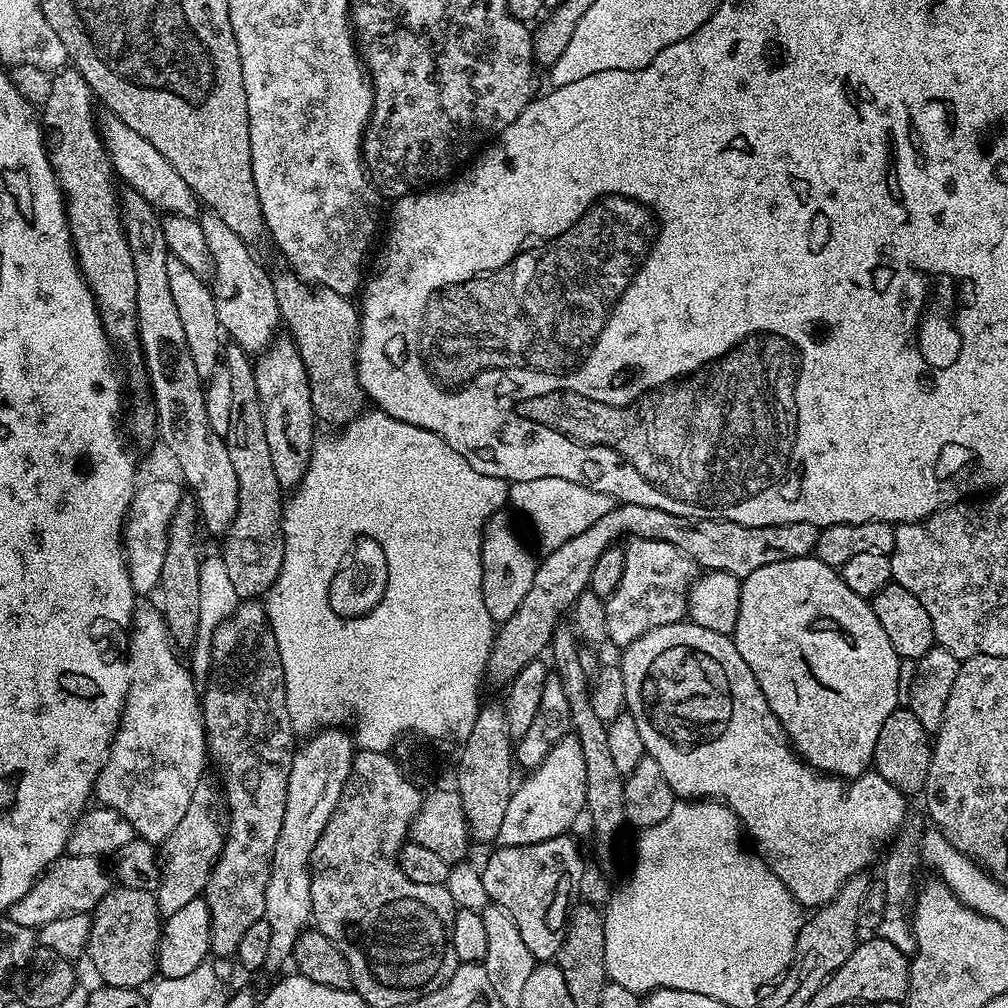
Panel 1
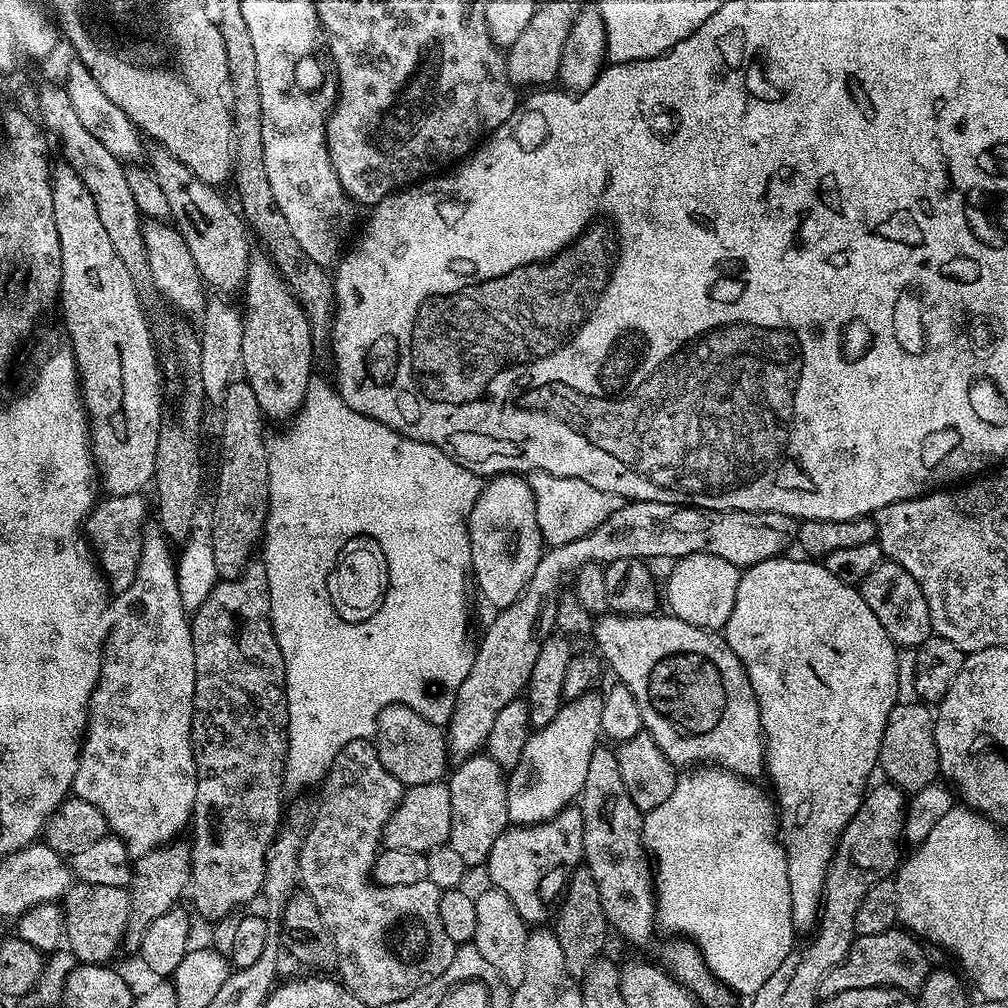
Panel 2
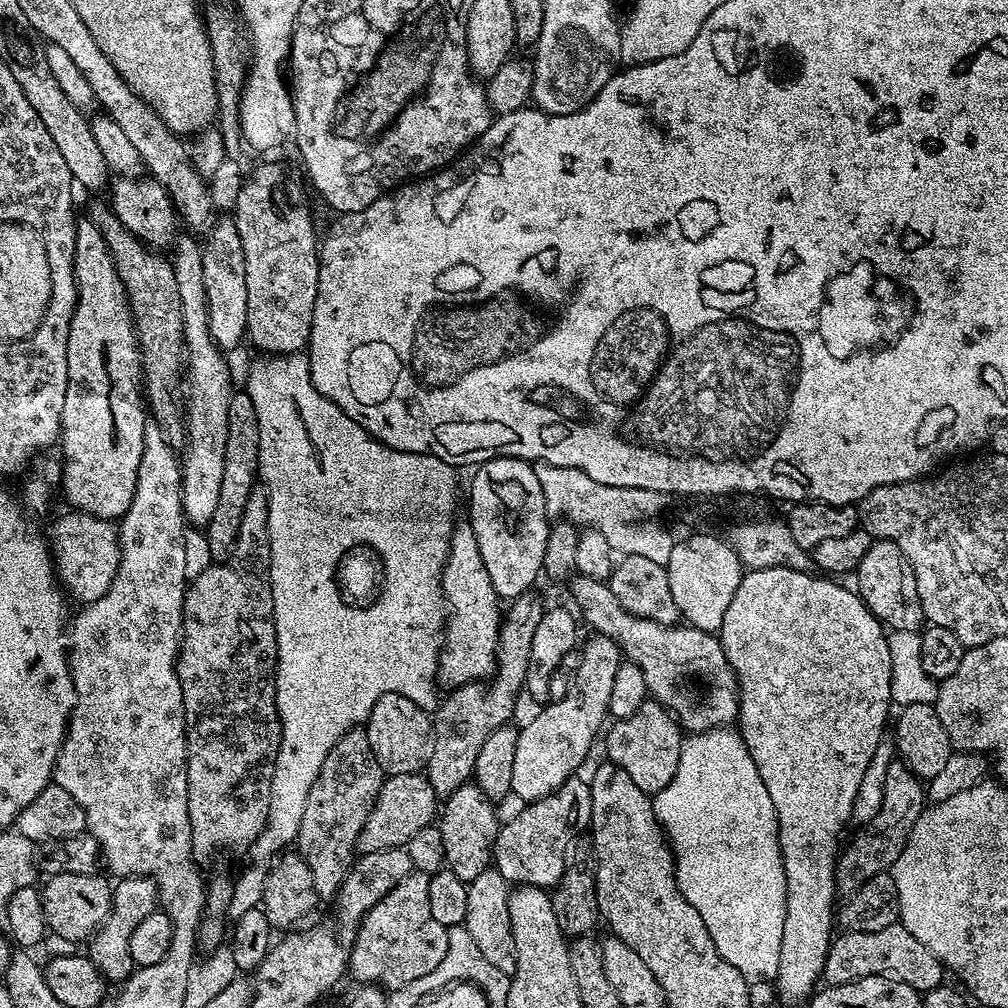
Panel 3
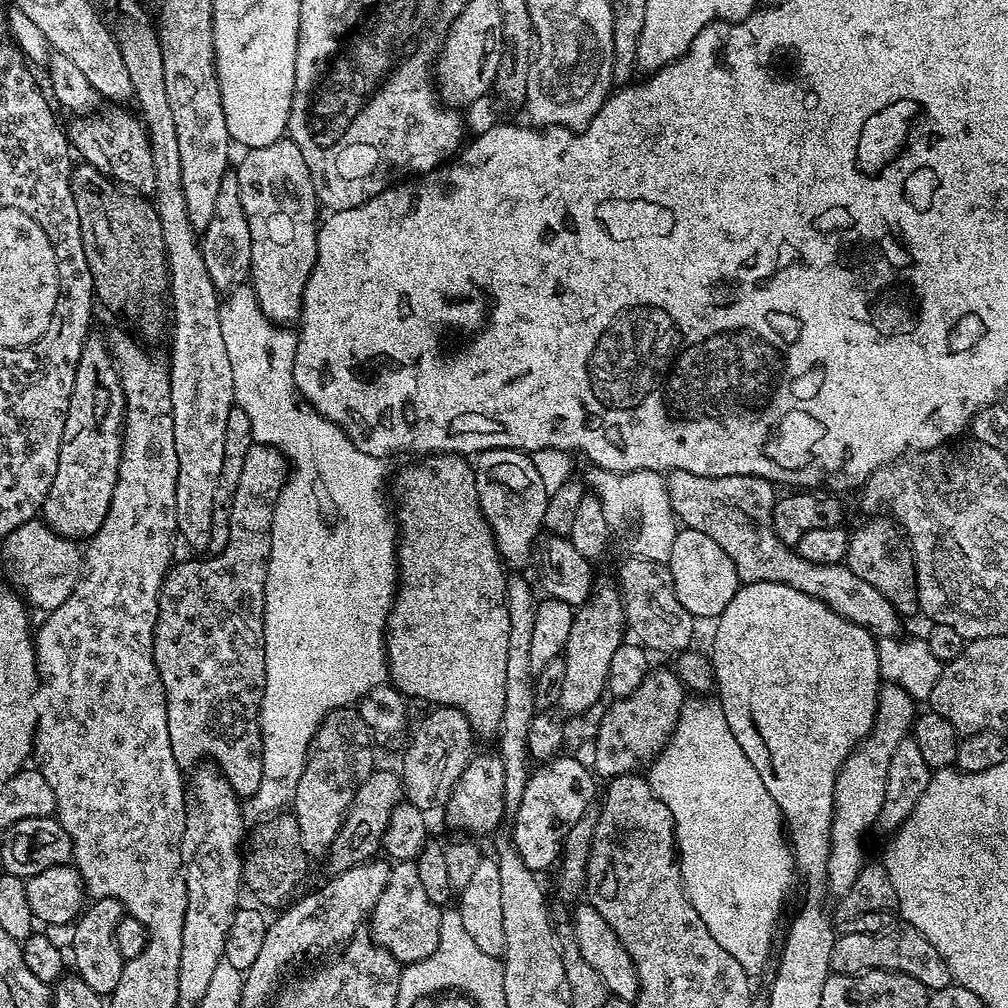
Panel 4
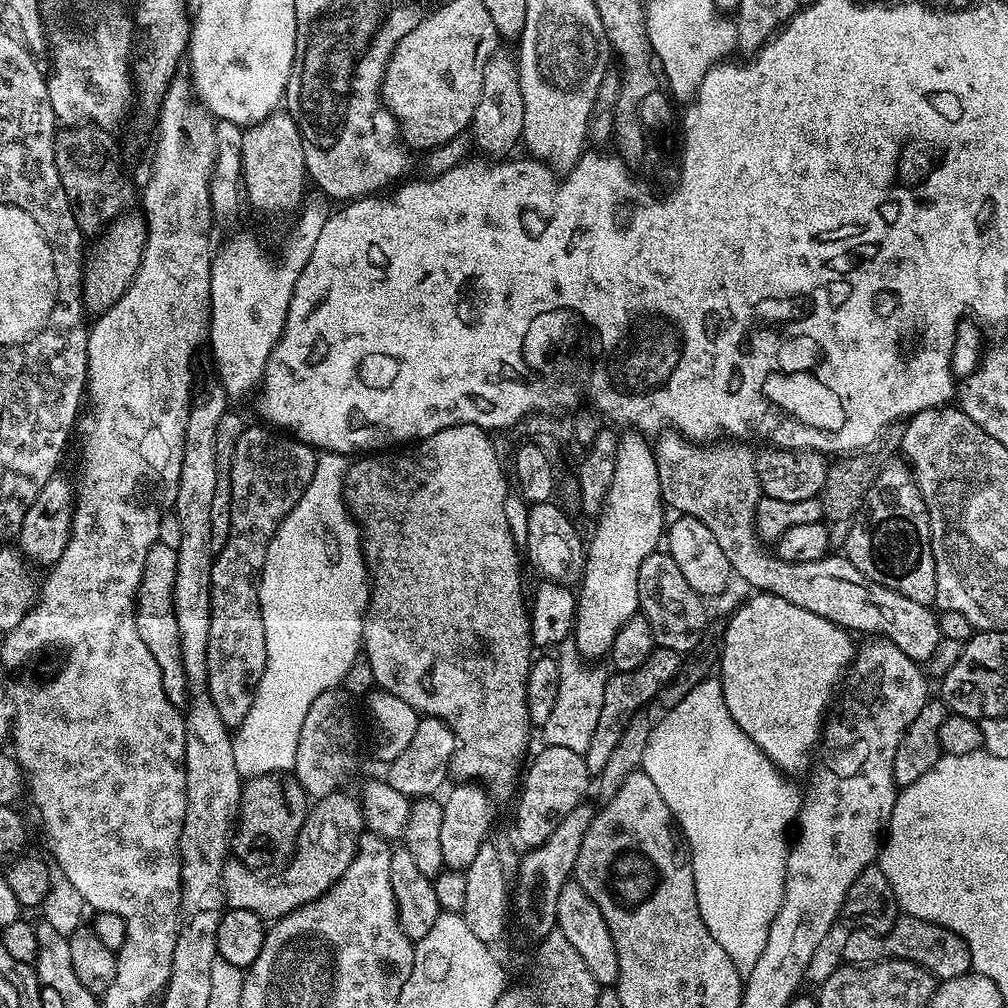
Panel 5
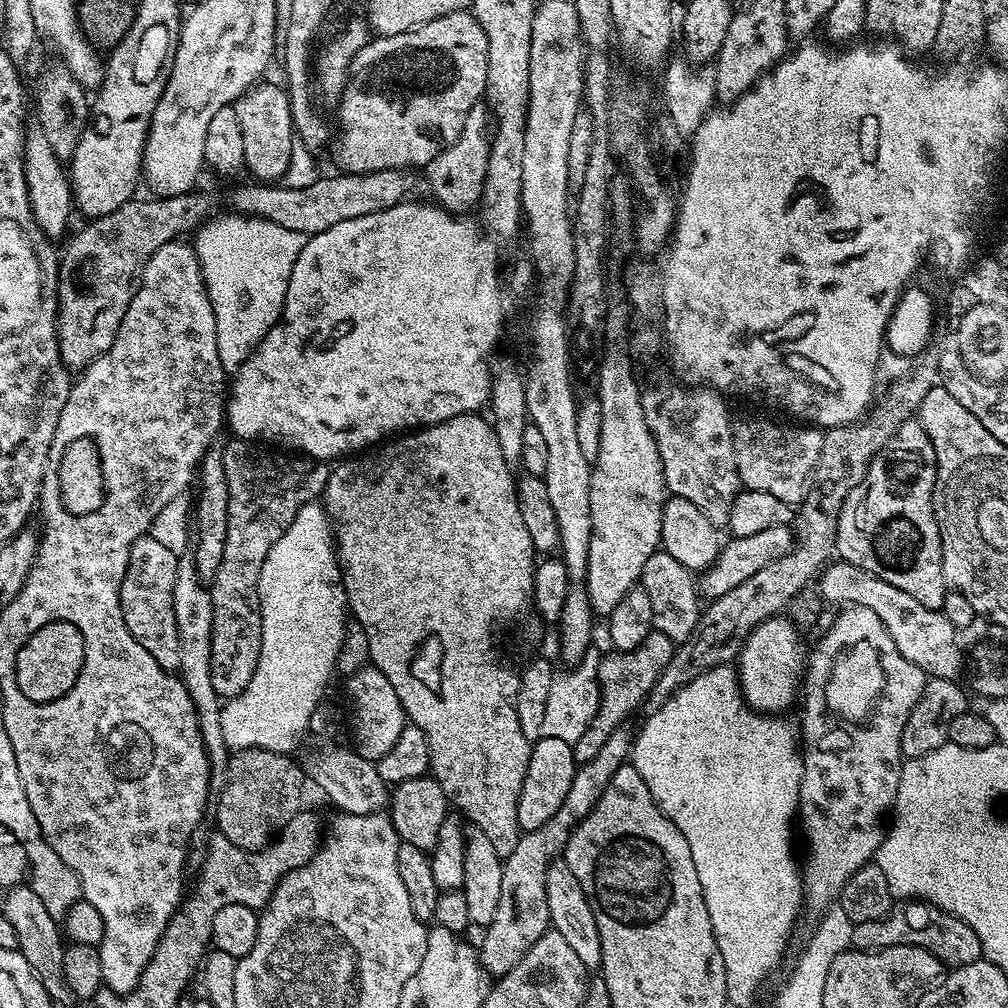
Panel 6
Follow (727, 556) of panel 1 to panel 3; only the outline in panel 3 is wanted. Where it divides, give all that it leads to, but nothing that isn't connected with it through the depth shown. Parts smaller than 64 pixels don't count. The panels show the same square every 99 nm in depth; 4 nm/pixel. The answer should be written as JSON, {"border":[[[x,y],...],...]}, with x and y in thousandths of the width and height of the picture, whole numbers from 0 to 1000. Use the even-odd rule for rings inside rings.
{"border":[[[525,585],[513,591],[511,595],[503,600],[502,606],[499,608],[496,616],[496,639],[492,643],[492,662],[494,666],[483,677],[469,677],[460,679],[456,683],[449,683],[443,688],[444,691],[439,691],[438,697],[432,703],[431,709],[428,711],[428,737],[427,745],[423,755],[423,769],[427,780],[433,785],[434,791],[442,792],[450,784],[454,784],[457,778],[465,777],[469,773],[468,765],[470,764],[470,756],[474,756],[474,744],[478,744],[478,739],[481,738],[482,732],[486,732],[486,728],[490,728],[490,724],[494,724],[494,720],[505,717],[509,712],[508,705],[512,702],[512,693],[518,690],[520,687],[520,674],[522,673],[522,665],[526,657],[526,637],[530,637],[530,625],[534,621],[534,617],[538,617],[538,609],[542,606],[542,599],[539,599],[534,592],[531,591],[531,586]]]}

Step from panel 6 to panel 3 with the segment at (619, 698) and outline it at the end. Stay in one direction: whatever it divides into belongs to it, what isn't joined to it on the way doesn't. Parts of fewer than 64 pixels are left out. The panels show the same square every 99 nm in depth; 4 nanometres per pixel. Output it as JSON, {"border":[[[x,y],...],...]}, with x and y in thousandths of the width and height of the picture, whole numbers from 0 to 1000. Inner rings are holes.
{"border":[[[641,696],[625,712],[617,712],[606,719],[598,731],[602,753],[613,759],[629,775],[633,784],[650,788],[665,778],[673,764],[677,724],[666,706],[656,698]]]}

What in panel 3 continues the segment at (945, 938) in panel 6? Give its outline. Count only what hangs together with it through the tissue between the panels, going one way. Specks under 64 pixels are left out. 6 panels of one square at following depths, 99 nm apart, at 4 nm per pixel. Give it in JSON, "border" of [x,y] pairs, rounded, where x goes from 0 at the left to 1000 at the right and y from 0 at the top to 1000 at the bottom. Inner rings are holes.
{"border":[[[892,915],[867,926],[834,924],[826,932],[819,946],[815,972],[818,977],[838,976],[852,968],[885,968],[903,977],[911,985],[922,984],[938,975],[938,961],[907,927],[899,923]]]}

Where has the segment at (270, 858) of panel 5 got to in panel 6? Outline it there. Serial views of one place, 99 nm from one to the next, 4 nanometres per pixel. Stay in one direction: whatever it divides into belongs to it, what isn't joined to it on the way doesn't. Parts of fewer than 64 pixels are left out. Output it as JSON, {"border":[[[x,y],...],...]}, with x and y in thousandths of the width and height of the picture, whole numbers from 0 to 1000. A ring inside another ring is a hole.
{"border":[[[237,743],[227,751],[224,776],[214,800],[217,826],[234,839],[259,844],[301,803],[304,768],[285,747]]]}

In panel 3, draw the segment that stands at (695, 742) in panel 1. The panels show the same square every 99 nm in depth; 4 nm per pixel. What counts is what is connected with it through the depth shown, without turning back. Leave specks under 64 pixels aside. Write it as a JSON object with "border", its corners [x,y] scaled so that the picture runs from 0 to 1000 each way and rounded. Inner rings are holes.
{"border":[[[571,569],[566,572],[566,579],[567,595],[575,602],[577,615],[579,610],[588,628],[609,636],[618,654],[637,665],[644,691],[663,703],[680,727],[717,722],[733,711],[734,688],[730,682],[730,671],[707,628],[686,621],[662,622],[631,612],[613,599],[600,576]]]}

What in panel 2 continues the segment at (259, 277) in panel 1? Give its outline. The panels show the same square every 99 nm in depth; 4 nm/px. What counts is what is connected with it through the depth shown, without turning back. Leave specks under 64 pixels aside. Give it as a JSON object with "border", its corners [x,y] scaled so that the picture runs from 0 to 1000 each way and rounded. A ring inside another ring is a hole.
{"border":[[[155,145],[150,148],[151,163],[149,170],[155,176],[160,188],[165,192],[169,202],[170,217],[178,227],[188,253],[198,269],[207,287],[215,286],[215,291],[226,292],[241,287],[242,279],[246,275],[246,238],[248,227],[239,211],[233,205],[226,203],[222,194],[217,194],[215,188],[209,183],[200,181],[194,173],[189,171],[173,153],[164,147]]]}

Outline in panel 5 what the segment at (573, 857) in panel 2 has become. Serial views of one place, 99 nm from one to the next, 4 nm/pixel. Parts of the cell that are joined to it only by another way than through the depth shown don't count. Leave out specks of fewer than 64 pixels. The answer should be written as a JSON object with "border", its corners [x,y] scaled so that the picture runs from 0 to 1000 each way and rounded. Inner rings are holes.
{"border":[[[557,740],[537,741],[537,746],[528,754],[528,759],[523,762],[518,770],[518,777],[514,782],[516,795],[512,798],[512,829],[521,842],[533,841],[569,804],[574,798],[580,797],[582,788],[585,786],[585,767],[578,749],[569,747],[568,744],[562,744]]]}

